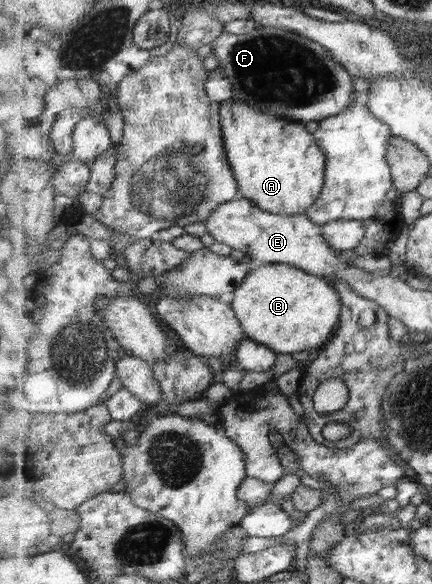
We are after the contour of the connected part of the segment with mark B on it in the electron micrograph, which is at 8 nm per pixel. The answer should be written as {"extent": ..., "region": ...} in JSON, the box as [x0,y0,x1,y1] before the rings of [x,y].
{"extent":[231,264,343,353],"region":[[[288,264],[257,265],[231,302],[247,337],[278,353],[323,348],[340,323],[343,303],[332,281]]]}

